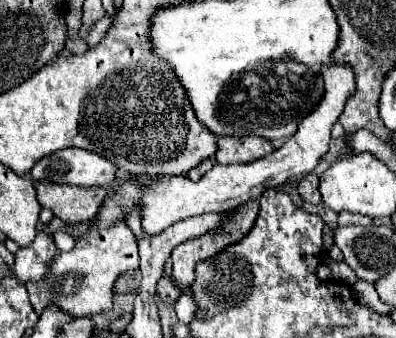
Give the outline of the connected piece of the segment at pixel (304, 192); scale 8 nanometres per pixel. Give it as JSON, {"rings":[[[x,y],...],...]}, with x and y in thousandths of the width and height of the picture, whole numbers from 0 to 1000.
{"rings":[[[783,509],[778,521],[768,521],[753,544],[753,568],[763,580],[768,598],[788,598],[788,604],[808,604],[808,568],[803,568],[803,521],[798,509]]]}

